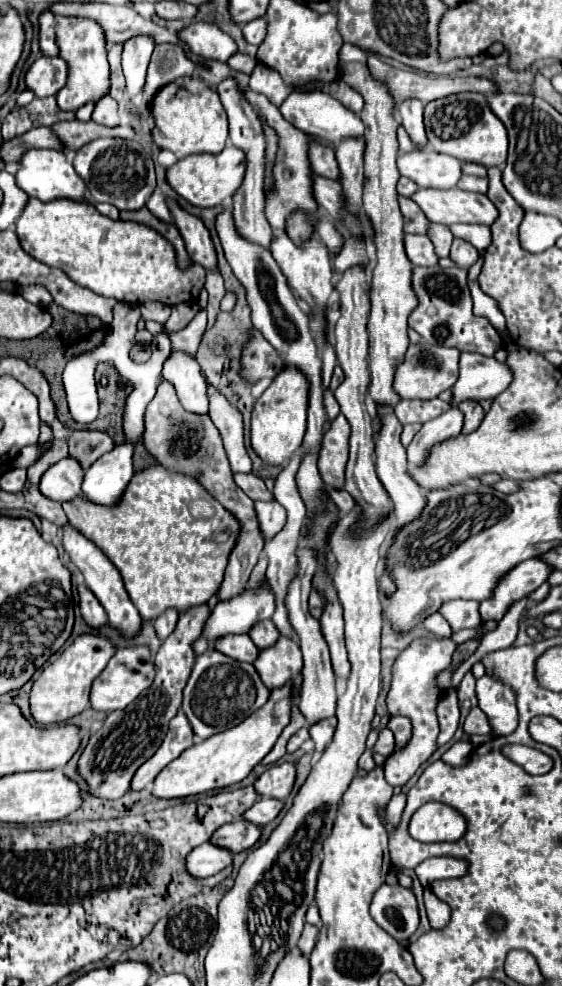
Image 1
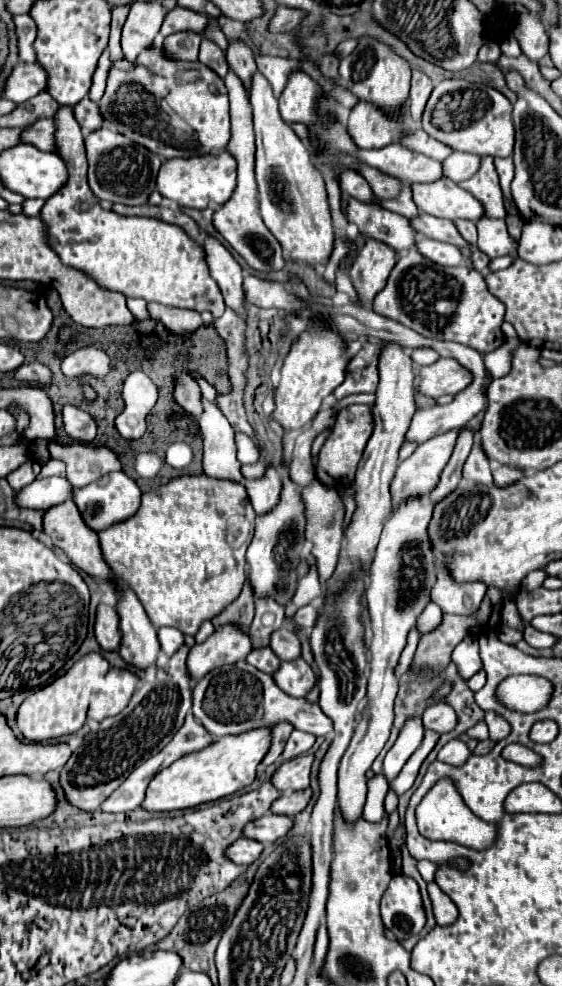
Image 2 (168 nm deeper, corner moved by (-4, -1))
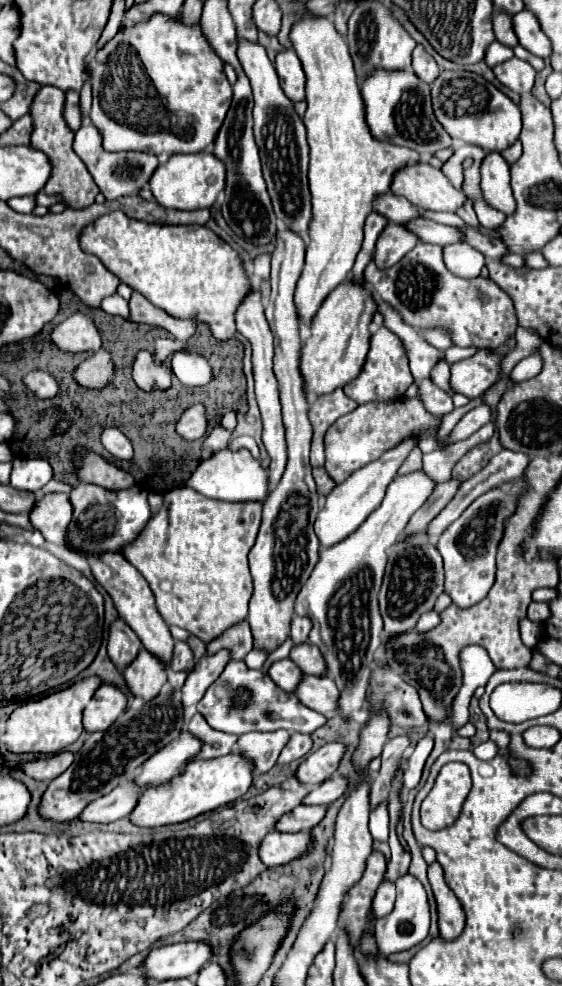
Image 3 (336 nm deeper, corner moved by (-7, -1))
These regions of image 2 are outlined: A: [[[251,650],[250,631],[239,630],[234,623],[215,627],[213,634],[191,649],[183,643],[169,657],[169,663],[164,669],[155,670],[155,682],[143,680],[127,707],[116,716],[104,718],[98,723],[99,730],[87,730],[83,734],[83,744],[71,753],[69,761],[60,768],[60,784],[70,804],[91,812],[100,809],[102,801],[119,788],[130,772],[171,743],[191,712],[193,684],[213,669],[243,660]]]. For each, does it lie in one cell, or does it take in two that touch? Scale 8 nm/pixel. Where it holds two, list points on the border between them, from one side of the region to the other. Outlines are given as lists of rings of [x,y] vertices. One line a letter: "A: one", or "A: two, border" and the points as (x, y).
A: two, border (190, 649), (185, 657), (185, 663), (189, 679), (193, 683)

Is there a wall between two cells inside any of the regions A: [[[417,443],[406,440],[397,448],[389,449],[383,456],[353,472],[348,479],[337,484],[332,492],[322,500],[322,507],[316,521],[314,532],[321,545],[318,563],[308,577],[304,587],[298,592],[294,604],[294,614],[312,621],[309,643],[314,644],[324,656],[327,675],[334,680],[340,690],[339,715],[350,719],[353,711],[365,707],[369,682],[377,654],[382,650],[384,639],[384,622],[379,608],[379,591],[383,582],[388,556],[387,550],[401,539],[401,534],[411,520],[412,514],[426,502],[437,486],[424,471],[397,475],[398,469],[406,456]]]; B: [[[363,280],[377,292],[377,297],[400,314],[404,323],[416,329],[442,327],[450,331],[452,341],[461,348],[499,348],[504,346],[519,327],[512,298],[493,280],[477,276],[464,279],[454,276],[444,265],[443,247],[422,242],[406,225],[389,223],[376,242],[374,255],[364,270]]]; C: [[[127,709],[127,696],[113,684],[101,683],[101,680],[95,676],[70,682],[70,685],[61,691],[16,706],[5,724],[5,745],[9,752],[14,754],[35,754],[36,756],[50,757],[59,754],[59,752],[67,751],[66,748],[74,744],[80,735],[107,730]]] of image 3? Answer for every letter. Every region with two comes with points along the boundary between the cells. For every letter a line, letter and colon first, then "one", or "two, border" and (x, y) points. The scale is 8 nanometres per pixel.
A: two, border (397, 475), (387, 485), (379, 504), (351, 534), (337, 543), (321, 549)
B: two, border (420, 240), (413, 248), (388, 267), (379, 267), (372, 257)
C: two, border (101, 683), (83, 708), (81, 724), (84, 733)

